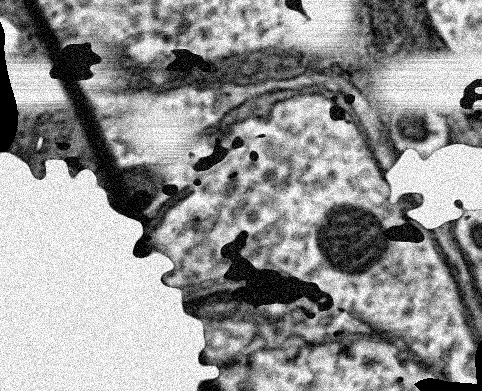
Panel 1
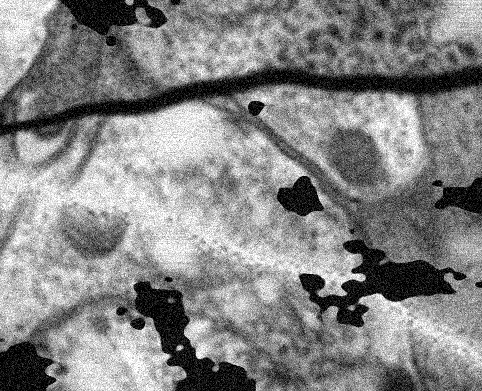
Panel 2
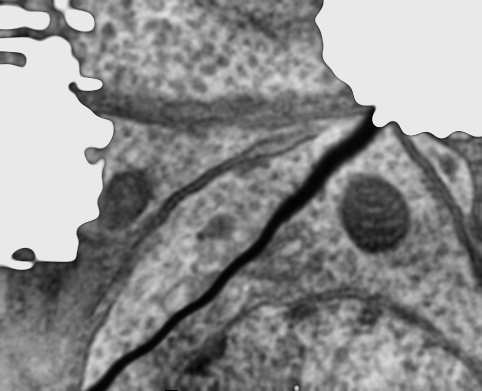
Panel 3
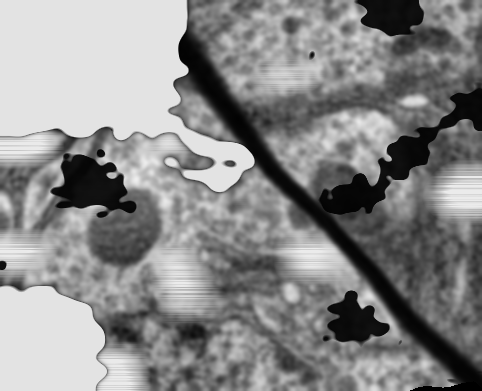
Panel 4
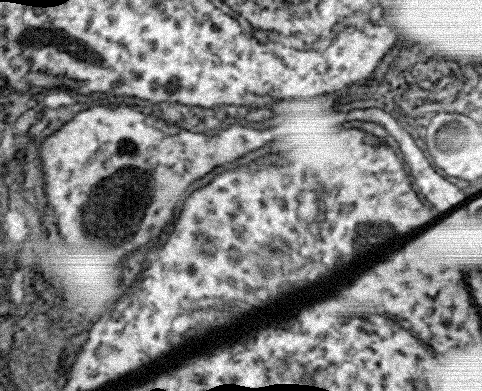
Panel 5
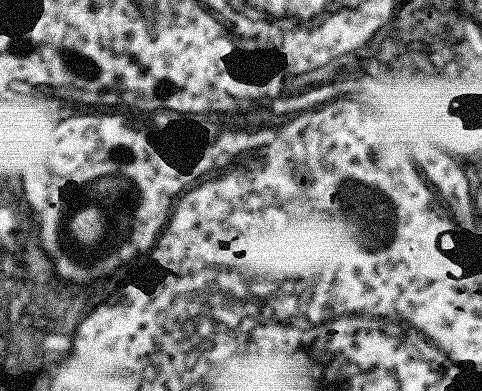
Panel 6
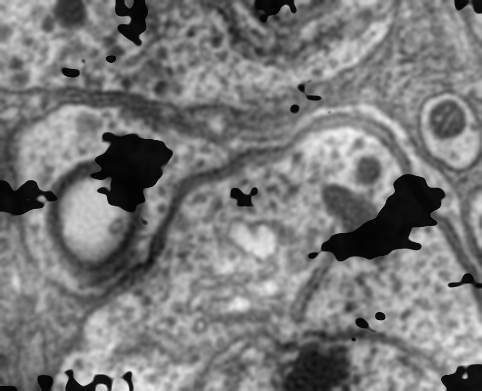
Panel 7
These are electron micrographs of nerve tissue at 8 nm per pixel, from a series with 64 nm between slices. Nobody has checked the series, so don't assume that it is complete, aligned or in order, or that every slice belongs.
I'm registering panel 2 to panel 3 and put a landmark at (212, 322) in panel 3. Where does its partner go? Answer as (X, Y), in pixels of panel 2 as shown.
(262, 334)

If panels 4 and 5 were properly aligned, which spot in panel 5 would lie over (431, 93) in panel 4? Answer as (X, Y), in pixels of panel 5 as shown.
(42, 92)

